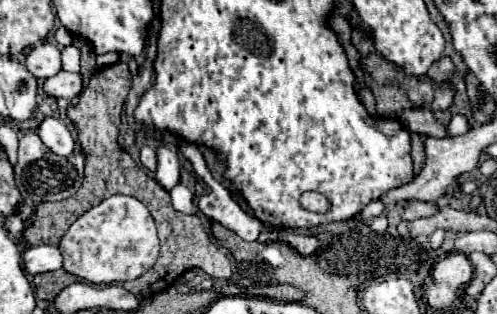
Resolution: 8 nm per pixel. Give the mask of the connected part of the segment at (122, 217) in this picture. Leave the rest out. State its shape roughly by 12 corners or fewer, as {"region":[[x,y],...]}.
{"region":[[112,195],[60,243],[94,285],[138,279],[160,243],[138,199]]}

